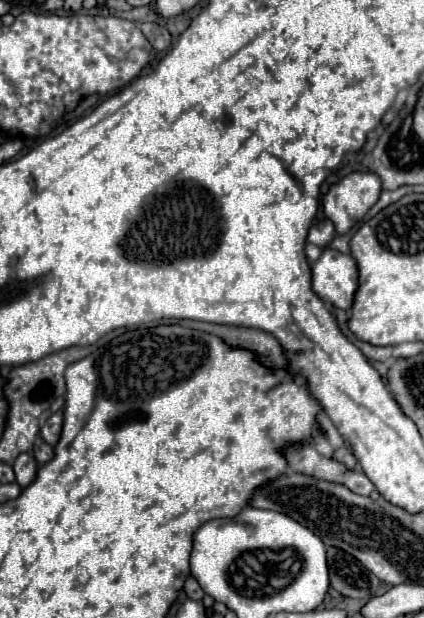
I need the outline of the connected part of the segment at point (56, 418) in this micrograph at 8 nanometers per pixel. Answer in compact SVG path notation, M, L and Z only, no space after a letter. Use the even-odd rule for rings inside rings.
M59 409L57 413L53 413L47 423L41 427L41 437L49 443L49 445L57 445L59 437L61 437L61 429L63 429L63 409Z

